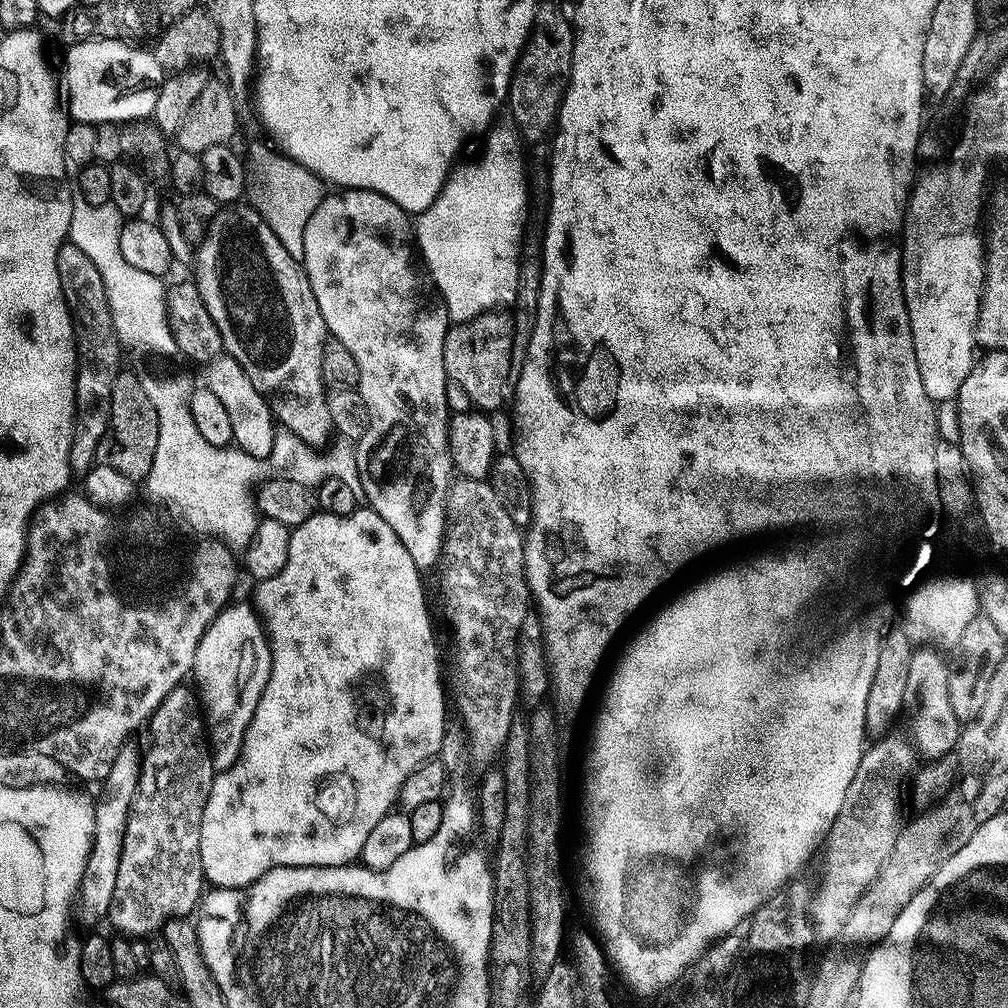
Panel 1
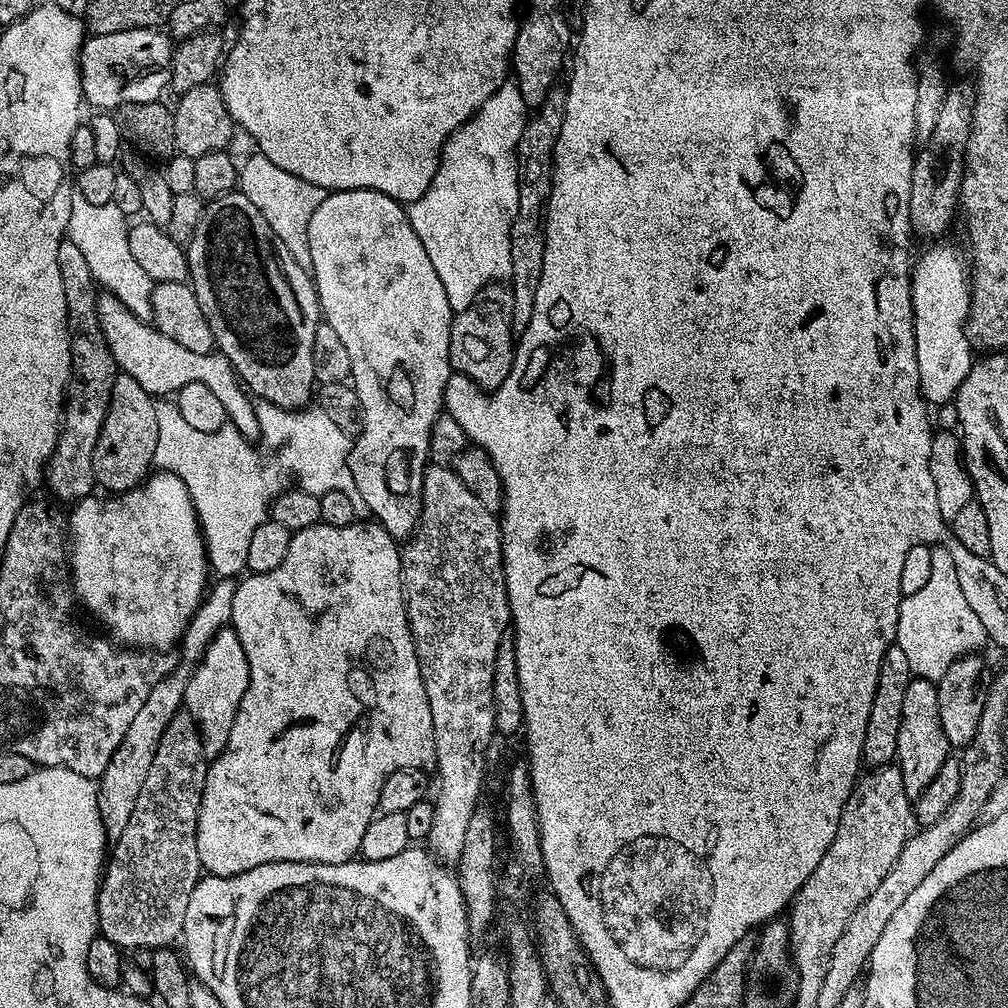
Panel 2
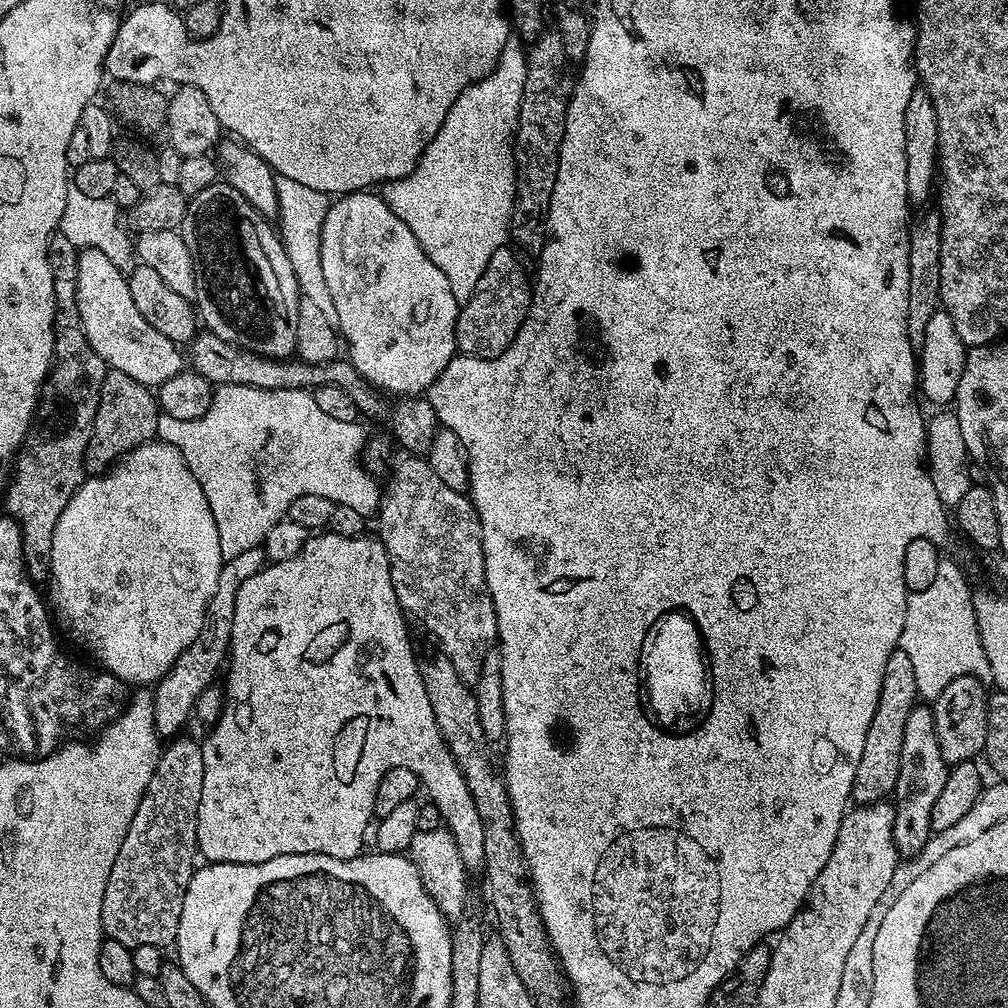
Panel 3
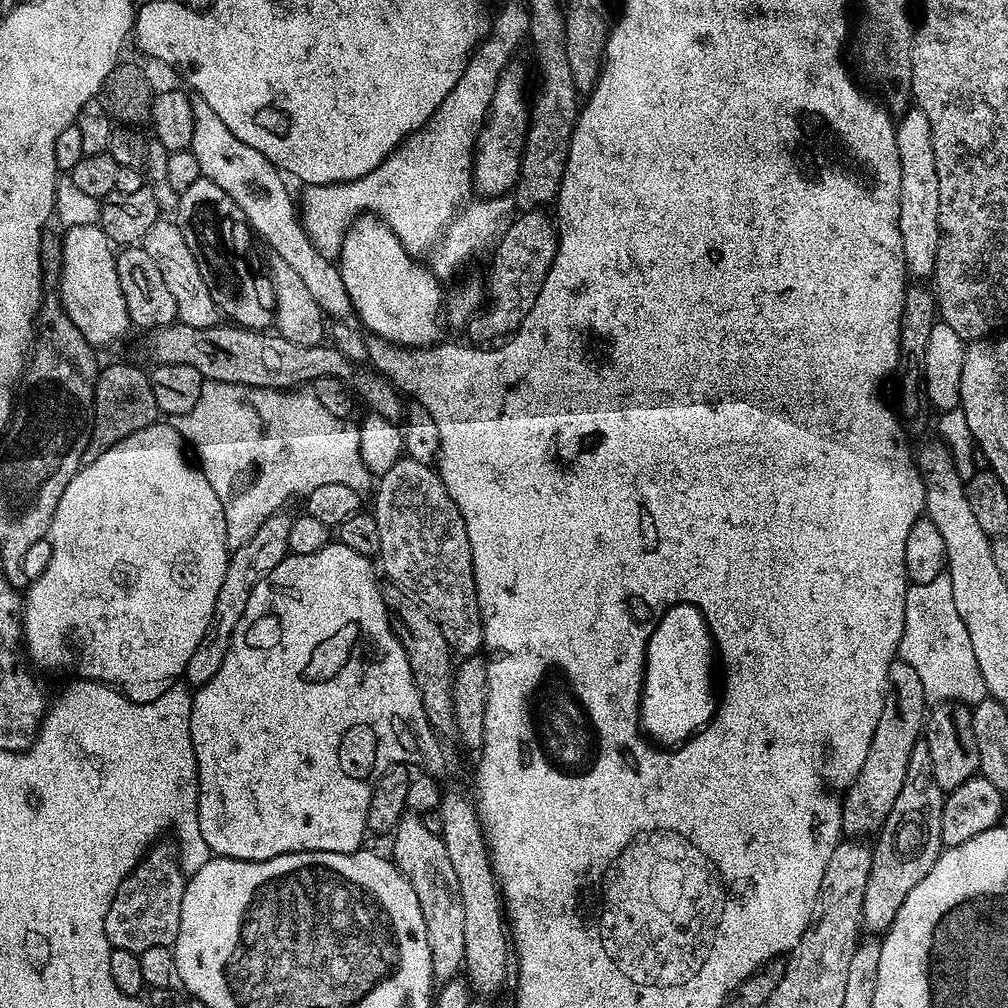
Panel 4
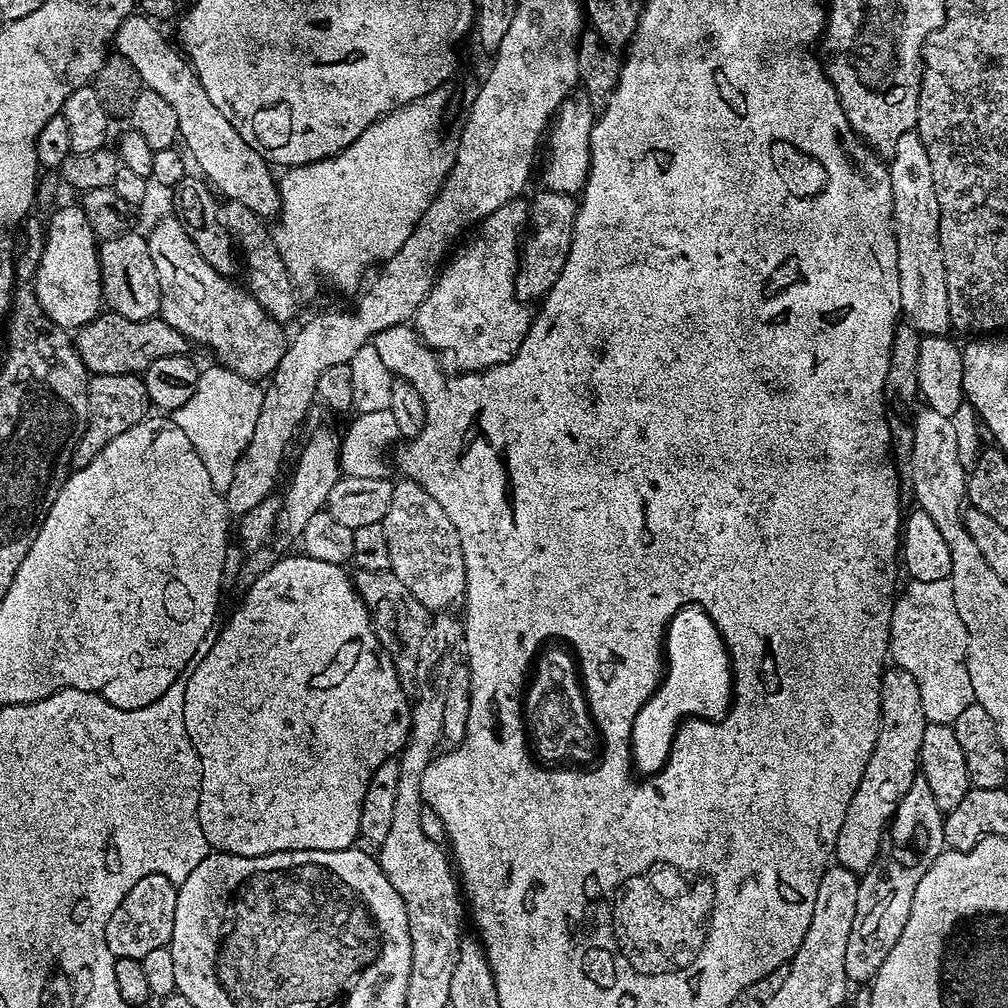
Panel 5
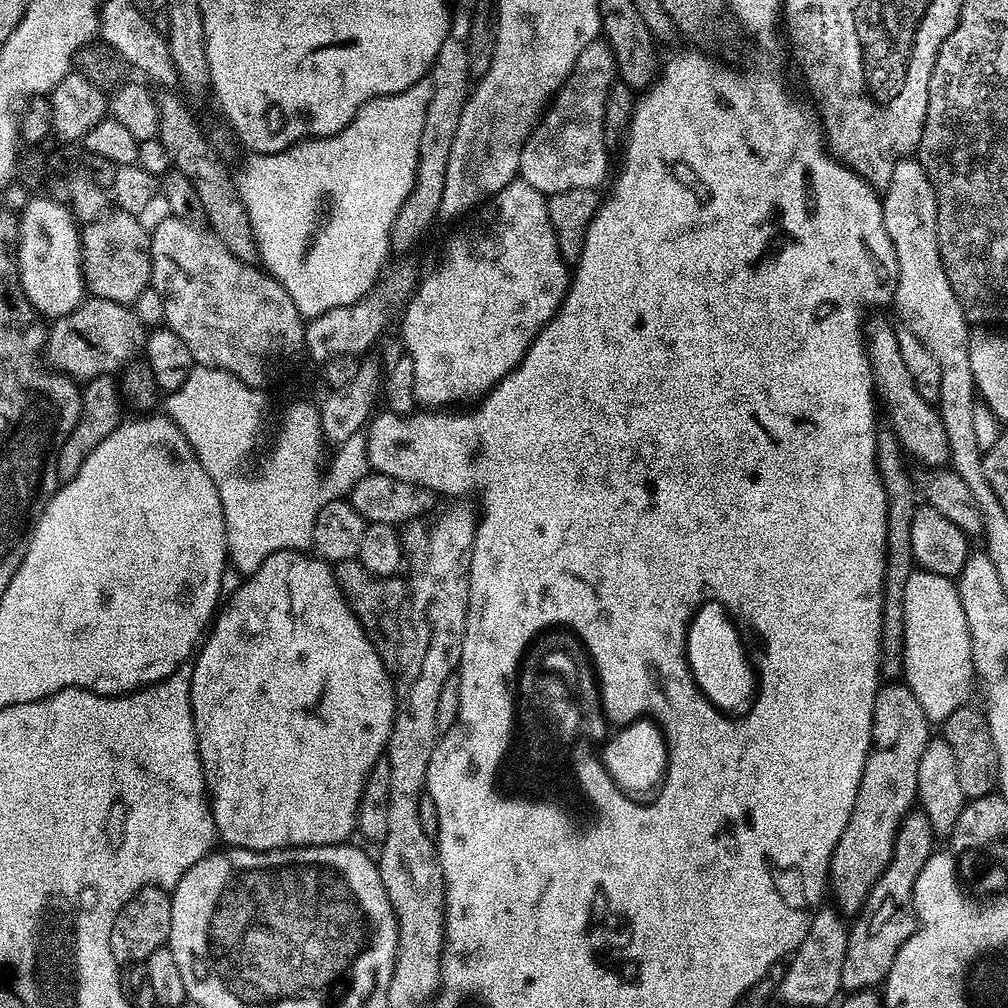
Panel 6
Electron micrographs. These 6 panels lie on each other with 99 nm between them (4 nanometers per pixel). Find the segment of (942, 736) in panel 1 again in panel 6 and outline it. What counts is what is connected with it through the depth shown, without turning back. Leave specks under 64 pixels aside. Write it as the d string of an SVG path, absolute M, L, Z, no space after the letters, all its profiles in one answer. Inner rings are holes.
M919 810L909 812L896 832L892 860L886 870L882 870L878 882L874 882L866 902L853 919L857 920L851 921L840 983L845 993L866 992L883 985L890 974L890 966L894 966L894 958L898 958L898 950L902 950L905 942L916 932L914 882L918 882L922 866L926 866L932 857L932 840L934 833L926 814Z

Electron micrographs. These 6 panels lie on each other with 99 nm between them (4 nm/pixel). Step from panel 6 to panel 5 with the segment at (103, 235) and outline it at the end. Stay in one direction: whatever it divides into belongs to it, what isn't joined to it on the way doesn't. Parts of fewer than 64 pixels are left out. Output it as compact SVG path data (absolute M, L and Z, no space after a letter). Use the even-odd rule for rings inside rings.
M133 230L119 232L108 240L100 240L100 294L103 303L113 312L132 320L148 320L160 310L160 287L150 258L147 235Z

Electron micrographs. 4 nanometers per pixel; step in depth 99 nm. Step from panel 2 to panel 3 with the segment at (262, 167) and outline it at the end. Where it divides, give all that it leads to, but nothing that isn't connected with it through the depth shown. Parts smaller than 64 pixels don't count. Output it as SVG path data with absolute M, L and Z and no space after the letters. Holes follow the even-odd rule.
M279 176L276 180L278 194L280 232L286 248L286 254L298 286L302 289L301 295L314 306L320 307L322 314L329 319L330 324L339 327L338 310L334 305L334 298L330 292L324 268L322 268L321 236L322 223L325 222L331 199L325 192L313 190L302 182L294 182L292 178Z

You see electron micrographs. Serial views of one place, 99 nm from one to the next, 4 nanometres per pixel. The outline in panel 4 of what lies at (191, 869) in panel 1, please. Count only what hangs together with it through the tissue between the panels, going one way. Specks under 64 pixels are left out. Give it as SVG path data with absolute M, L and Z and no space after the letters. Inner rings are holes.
M157 843L148 849L144 859L128 874L122 886L118 886L114 902L110 902L110 910L104 919L104 929L113 948L139 954L150 950L150 946L172 946L176 943L182 918L186 873L176 861L177 849L171 843L164 843Z

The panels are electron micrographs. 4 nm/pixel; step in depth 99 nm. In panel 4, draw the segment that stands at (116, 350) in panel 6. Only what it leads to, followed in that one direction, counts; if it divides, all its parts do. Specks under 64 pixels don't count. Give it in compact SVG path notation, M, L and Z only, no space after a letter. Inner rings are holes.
M177 320L157 329L148 344L152 362L164 365L193 366L209 381L250 385L255 388L288 390L314 382L320 377L338 377L351 383L358 370L357 365L339 352L333 345L318 347L299 346L274 332L242 328L233 324L217 324L214 327L186 326Z

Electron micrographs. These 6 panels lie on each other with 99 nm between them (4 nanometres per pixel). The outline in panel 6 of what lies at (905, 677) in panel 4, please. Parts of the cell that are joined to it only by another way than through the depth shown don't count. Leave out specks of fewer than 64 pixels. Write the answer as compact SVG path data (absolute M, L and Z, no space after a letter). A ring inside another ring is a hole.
M904 682L881 683L874 702L872 750L862 770L862 782L854 798L850 822L846 822L846 830L842 830L838 846L834 846L828 867L830 896L836 899L835 907L841 913L859 913L874 882L878 882L882 870L886 870L892 860L896 832L917 803L918 762L930 739L928 729L929 720L908 685Z

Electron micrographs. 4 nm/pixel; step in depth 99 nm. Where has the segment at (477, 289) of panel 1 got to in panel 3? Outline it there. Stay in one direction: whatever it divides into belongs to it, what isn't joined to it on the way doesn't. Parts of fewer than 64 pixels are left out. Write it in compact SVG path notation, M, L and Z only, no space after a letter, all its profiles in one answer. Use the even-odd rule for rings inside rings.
M509 35L496 68L458 94L446 122L434 134L414 170L386 188L390 210L410 226L430 262L450 278L454 298L460 304L474 294L486 262L490 262L494 250L505 247L510 236L516 197L514 137L522 90L526 90L527 65L525 41Z

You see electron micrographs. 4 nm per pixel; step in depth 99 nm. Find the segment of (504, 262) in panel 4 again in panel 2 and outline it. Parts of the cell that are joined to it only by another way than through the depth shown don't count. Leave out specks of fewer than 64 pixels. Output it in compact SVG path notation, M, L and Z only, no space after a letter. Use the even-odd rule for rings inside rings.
M493 282L477 294L466 310L455 313L450 330L450 354L448 361L461 376L470 377L482 389L502 386L512 369L514 337L512 315L514 298L511 287L504 282Z

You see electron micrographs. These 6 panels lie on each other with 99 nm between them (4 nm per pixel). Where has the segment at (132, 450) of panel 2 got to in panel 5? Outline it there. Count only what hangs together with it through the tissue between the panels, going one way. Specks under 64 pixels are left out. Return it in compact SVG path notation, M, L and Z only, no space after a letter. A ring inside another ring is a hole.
M134 373L92 374L88 378L88 421L72 450L73 469L86 466L118 434L138 426L149 415L150 401L143 379Z

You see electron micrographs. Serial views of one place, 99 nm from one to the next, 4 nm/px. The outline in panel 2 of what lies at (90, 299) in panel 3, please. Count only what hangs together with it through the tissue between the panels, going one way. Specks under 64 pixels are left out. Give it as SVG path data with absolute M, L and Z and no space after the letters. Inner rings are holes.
M100 294L96 297L100 335L106 338L110 346L110 354L114 354L114 362L120 372L130 374L154 398L164 398L175 394L186 382L202 382L214 390L214 395L222 402L222 410L226 410L231 427L237 428L246 440L256 442L260 439L260 419L256 413L253 397L242 387L242 381L236 375L234 366L219 350L206 354L194 354L194 350L186 350L186 346L178 346L174 338L166 338L151 323L135 316L118 298L111 294Z

